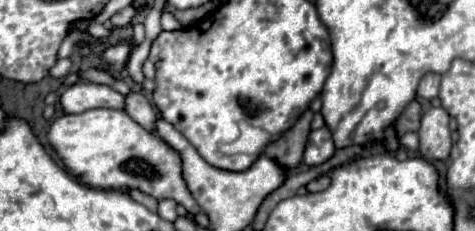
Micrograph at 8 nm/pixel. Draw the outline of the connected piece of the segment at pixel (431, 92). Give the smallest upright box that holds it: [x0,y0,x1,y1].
[417,74,441,98]

